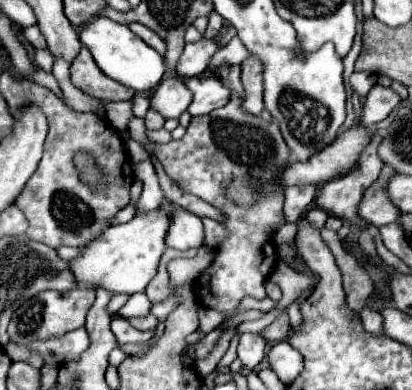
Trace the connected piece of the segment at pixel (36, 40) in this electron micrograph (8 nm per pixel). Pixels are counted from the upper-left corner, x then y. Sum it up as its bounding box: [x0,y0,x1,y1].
[22,25,46,49]

